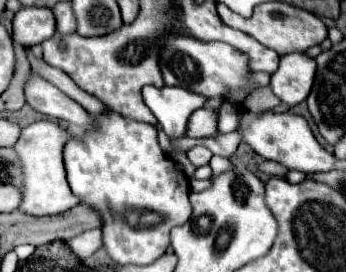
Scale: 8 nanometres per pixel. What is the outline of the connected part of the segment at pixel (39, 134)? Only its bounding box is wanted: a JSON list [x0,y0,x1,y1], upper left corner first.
[16,120,80,216]

